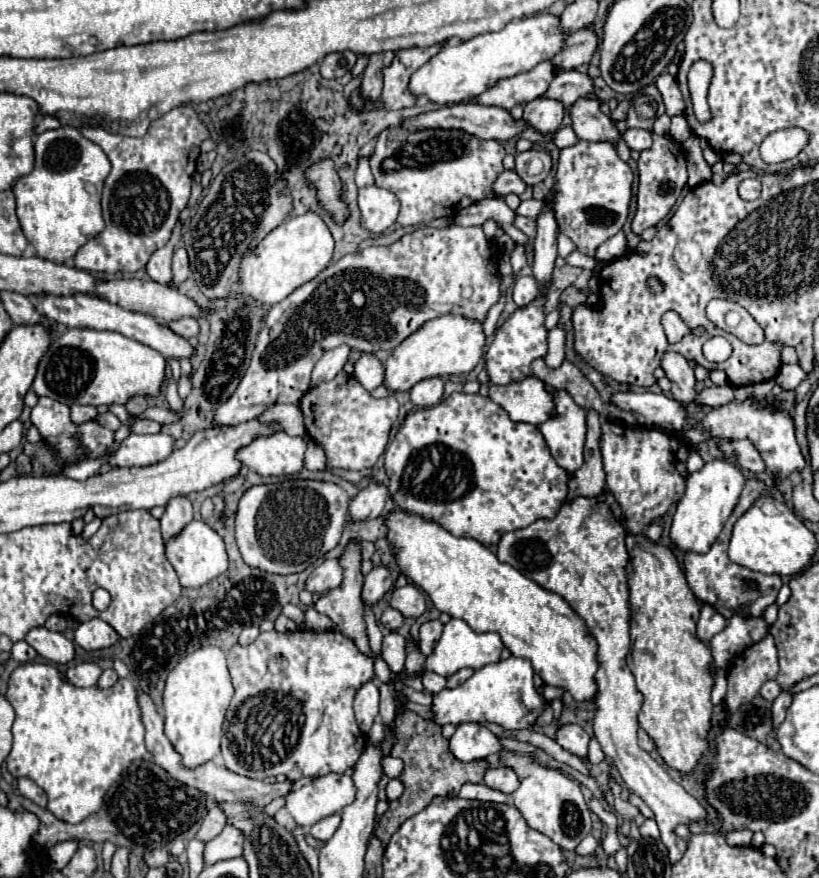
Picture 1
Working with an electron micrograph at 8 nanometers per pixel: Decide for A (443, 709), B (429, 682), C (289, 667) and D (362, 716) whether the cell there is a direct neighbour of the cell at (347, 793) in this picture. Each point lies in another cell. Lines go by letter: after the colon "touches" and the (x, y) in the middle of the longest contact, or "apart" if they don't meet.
A: apart
B: apart
C: touches (331, 773)
D: apart

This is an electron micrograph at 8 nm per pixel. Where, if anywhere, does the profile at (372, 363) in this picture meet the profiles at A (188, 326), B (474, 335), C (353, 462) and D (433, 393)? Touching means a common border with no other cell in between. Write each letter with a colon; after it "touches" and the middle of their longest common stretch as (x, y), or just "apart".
A: apart
B: touches (383, 372)
C: touches (359, 383)
D: apart

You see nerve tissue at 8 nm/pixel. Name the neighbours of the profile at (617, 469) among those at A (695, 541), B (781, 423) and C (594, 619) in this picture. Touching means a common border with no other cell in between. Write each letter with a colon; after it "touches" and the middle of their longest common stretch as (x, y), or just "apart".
A: touches (685, 487)
B: touches (684, 441)
C: touches (620, 507)

